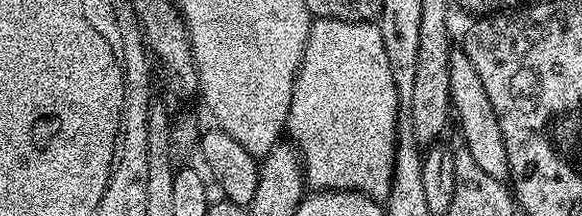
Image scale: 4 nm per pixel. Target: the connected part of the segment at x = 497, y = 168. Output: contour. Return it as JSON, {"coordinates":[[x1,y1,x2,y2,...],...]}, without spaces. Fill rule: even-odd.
{"coordinates":[[461,48,450,51,450,75,448,76,448,88,450,89,450,105,453,117,458,122,458,130,462,133,461,145,472,152,472,160,488,176,509,179,508,152,504,148,504,136,500,132,500,120,496,120,496,112,492,108,492,100,488,100,488,92,484,92,484,84,472,68,472,60]]}

